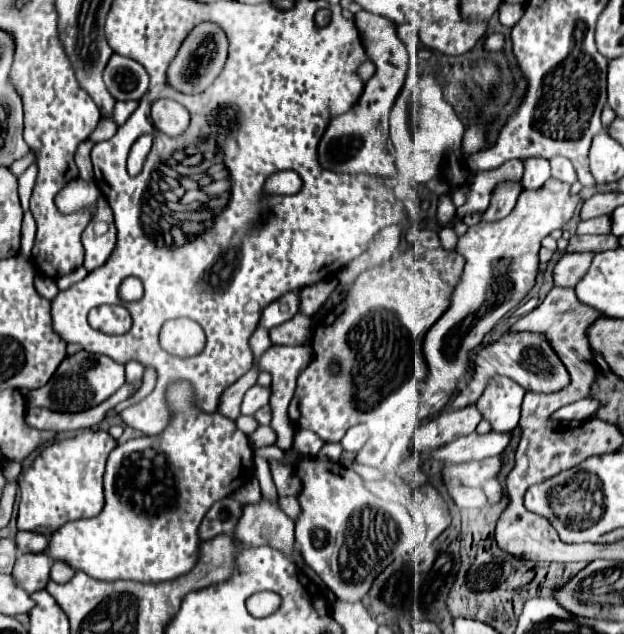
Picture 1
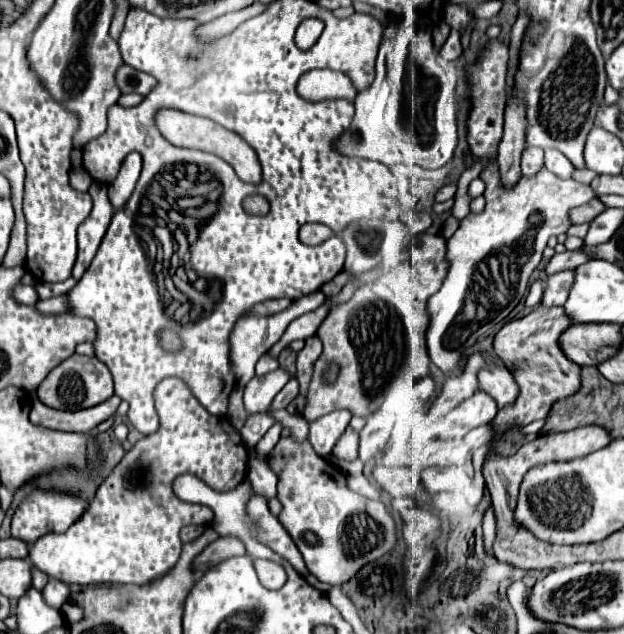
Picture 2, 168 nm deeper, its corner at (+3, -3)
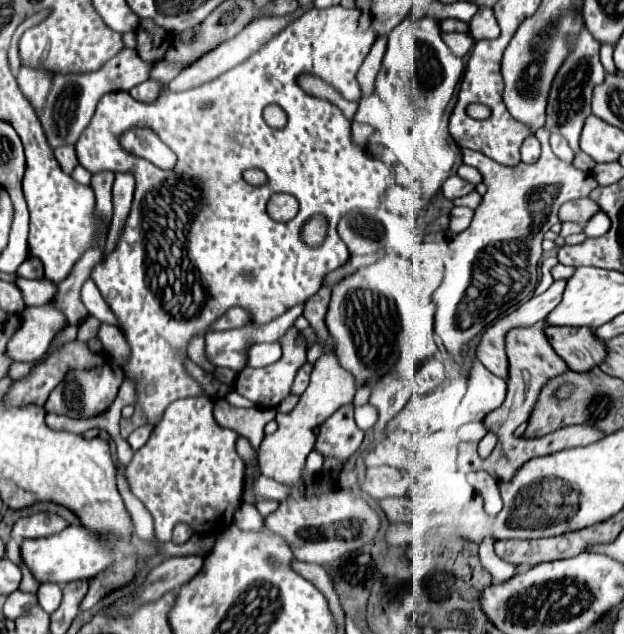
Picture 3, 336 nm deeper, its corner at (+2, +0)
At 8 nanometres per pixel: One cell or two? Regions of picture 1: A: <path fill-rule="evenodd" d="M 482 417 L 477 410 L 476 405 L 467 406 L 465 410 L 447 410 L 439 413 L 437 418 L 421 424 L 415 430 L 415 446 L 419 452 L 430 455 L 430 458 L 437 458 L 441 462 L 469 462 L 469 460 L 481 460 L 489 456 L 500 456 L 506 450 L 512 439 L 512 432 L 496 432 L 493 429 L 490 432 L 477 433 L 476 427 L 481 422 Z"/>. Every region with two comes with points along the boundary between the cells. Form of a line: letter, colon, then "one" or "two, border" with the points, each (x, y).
A: two, border (475, 431), (460, 435), (454, 440), (434, 449), (429, 454)

